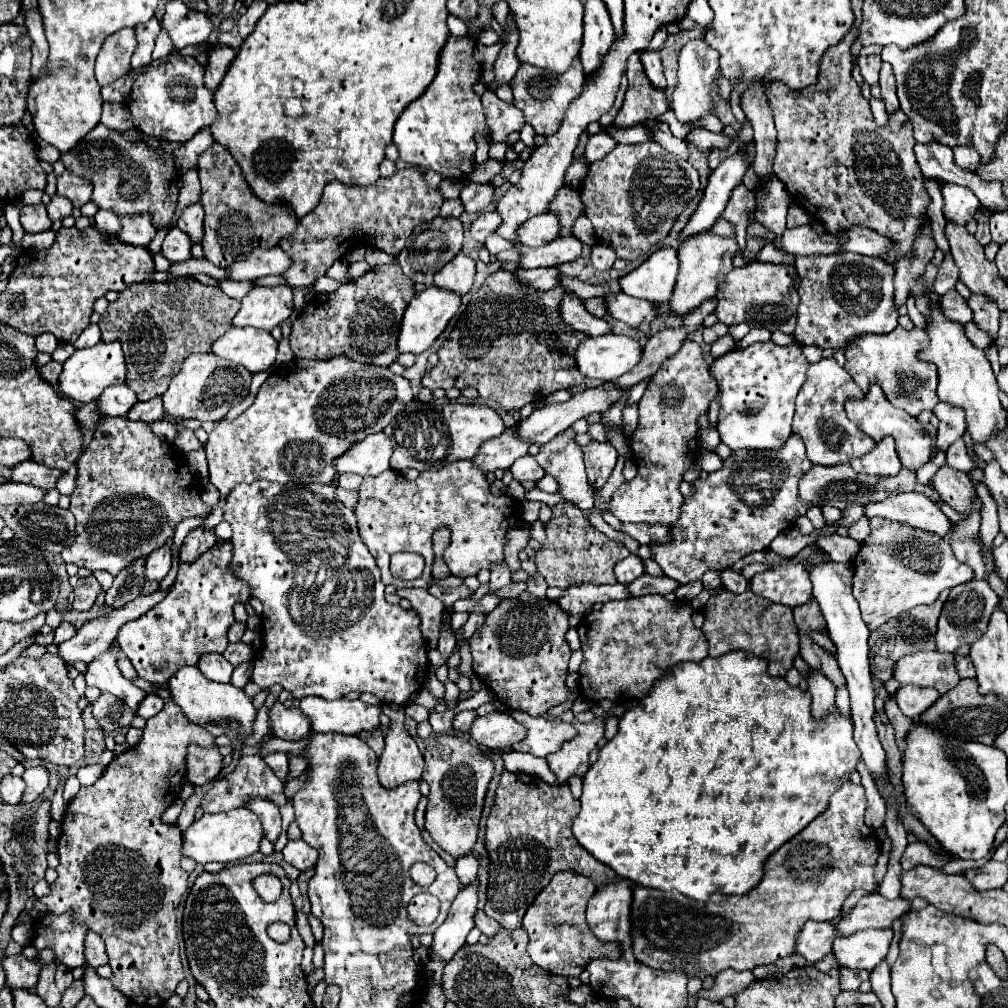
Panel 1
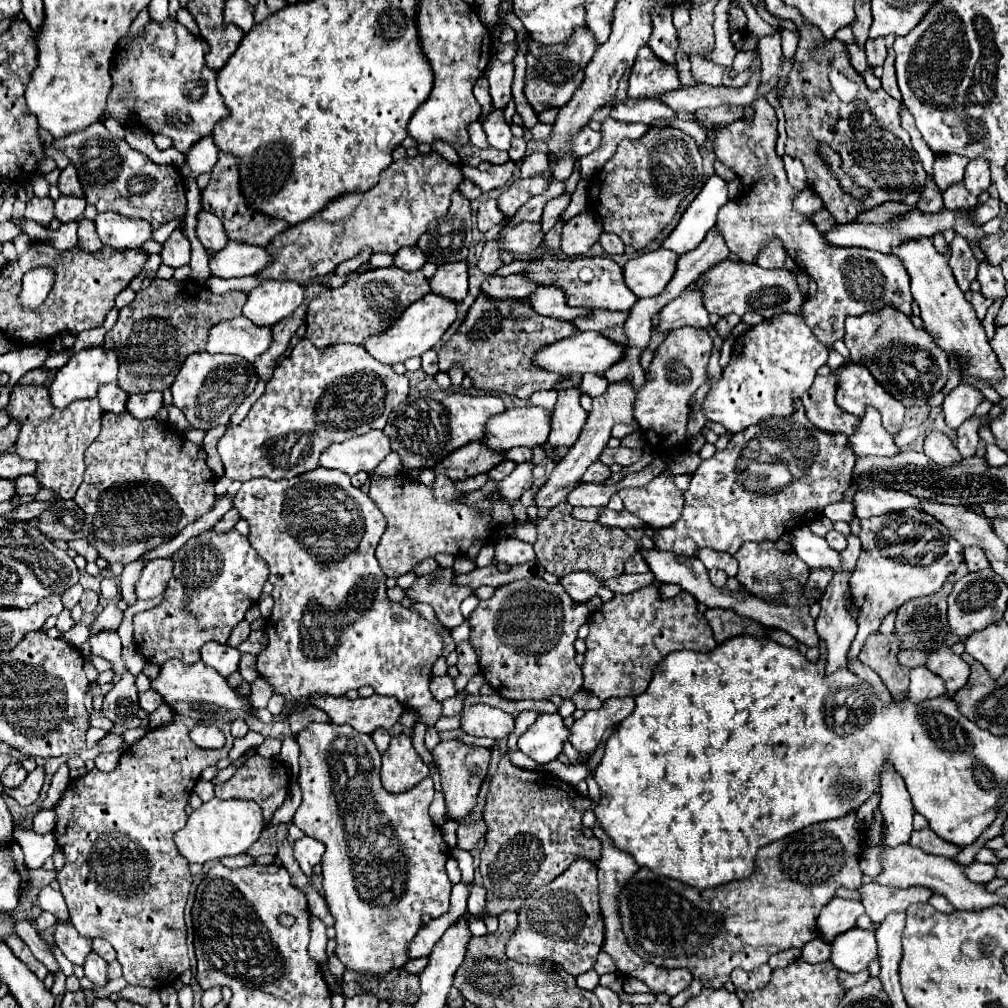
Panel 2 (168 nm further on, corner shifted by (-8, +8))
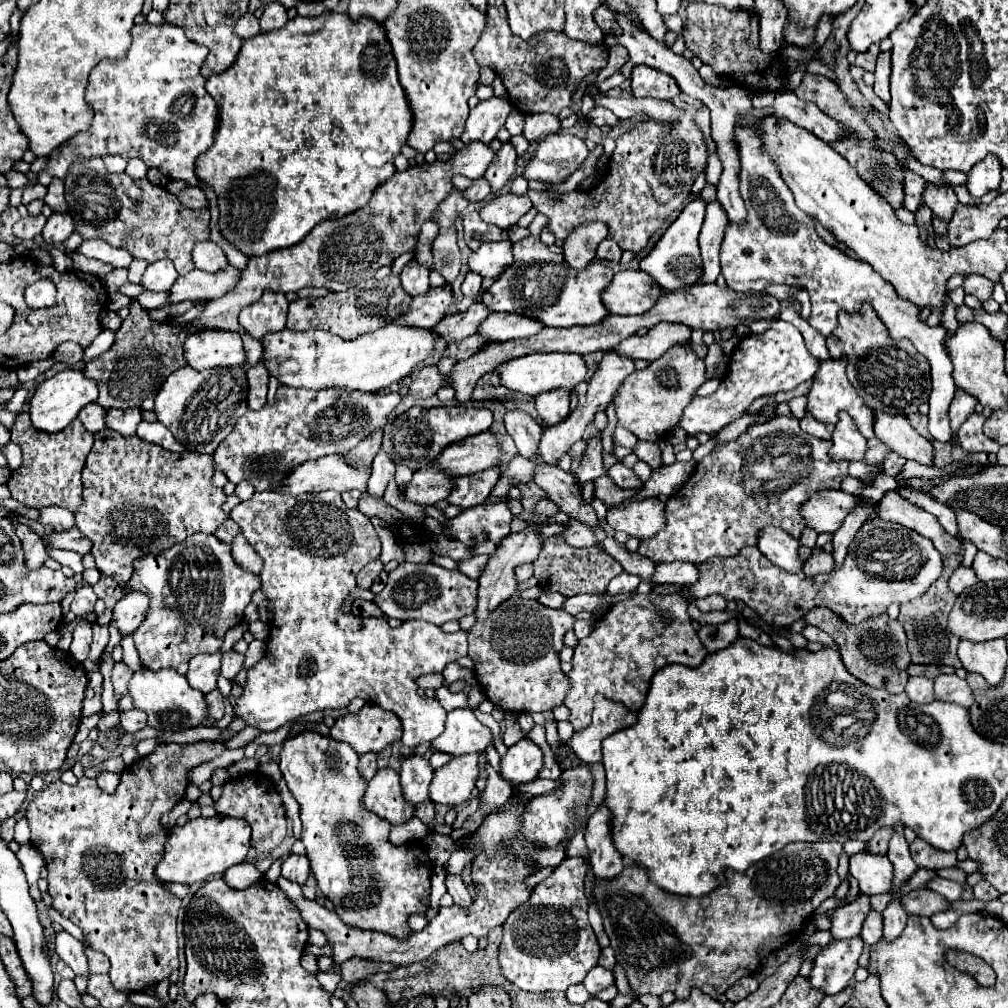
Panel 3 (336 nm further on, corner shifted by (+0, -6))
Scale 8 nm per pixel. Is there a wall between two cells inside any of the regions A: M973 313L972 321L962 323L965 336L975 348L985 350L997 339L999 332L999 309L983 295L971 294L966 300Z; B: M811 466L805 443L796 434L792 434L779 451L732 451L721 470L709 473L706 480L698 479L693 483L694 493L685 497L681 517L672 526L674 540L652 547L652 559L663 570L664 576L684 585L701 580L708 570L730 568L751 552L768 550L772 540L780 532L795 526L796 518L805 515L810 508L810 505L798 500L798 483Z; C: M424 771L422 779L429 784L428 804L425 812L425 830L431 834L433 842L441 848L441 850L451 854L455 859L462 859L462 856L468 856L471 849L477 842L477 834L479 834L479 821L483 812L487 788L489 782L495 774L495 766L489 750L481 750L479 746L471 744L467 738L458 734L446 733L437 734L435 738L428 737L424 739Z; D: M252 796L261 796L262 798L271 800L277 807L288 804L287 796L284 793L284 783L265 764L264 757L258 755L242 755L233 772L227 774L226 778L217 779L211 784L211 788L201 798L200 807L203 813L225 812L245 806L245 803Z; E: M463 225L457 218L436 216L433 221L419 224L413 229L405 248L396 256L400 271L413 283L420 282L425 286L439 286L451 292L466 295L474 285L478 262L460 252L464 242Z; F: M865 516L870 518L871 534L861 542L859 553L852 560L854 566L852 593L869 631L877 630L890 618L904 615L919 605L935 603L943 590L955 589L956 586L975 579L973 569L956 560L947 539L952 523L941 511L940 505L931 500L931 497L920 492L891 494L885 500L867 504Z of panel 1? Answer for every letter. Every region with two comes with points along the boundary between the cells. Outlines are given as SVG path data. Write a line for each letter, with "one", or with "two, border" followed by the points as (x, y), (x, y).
A: two, border (972, 320), (980, 330), (994, 340)
B: one
C: one
D: one
E: two, border (459, 250), (434, 274), (434, 284)
F: two, border (870, 518), (874, 516), (887, 517), (946, 538)

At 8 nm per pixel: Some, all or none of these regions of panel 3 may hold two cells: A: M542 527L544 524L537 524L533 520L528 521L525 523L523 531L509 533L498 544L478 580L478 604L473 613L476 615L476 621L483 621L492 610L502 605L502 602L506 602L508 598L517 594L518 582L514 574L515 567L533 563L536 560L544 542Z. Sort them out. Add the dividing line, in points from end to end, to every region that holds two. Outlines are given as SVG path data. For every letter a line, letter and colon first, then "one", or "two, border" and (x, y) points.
A: one

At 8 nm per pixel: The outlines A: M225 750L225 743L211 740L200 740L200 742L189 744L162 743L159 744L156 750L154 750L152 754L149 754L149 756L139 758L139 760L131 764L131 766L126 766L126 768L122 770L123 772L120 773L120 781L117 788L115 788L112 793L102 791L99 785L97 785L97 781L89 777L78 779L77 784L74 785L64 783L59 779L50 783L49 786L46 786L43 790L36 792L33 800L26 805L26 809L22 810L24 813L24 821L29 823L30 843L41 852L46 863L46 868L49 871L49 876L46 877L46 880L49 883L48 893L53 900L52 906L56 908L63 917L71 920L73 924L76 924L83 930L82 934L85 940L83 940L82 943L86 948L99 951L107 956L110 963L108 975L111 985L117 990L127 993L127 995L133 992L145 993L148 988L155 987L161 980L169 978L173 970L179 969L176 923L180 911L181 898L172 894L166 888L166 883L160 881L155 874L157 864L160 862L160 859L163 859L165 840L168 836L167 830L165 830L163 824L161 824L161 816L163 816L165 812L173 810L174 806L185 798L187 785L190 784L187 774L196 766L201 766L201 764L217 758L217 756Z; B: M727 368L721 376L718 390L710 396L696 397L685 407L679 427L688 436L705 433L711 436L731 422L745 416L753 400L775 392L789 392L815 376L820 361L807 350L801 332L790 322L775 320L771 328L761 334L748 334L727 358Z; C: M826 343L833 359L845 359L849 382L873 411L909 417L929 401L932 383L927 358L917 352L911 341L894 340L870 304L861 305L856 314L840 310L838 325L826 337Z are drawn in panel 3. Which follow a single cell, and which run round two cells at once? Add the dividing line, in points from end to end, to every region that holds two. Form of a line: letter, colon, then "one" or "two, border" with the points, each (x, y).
A: one
B: one
C: one

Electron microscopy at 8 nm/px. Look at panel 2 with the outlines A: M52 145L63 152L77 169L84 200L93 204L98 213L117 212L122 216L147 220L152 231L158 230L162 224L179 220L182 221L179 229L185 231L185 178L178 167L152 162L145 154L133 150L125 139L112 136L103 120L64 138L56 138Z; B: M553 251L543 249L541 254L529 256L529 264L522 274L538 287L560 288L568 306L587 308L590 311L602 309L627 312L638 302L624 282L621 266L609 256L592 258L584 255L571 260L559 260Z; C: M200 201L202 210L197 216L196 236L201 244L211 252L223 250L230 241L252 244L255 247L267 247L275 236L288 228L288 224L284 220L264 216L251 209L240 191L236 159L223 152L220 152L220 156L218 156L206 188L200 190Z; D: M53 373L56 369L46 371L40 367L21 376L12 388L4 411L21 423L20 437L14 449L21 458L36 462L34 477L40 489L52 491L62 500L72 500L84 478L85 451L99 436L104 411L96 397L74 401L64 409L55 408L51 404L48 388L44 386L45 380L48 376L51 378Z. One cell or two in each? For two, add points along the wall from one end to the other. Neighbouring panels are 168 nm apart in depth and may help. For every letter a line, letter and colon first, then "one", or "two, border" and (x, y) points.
A: one
B: one
C: two, border (202, 210), (210, 211), (218, 219), (229, 241)
D: two, border (16, 385), (30, 386), (43, 385)

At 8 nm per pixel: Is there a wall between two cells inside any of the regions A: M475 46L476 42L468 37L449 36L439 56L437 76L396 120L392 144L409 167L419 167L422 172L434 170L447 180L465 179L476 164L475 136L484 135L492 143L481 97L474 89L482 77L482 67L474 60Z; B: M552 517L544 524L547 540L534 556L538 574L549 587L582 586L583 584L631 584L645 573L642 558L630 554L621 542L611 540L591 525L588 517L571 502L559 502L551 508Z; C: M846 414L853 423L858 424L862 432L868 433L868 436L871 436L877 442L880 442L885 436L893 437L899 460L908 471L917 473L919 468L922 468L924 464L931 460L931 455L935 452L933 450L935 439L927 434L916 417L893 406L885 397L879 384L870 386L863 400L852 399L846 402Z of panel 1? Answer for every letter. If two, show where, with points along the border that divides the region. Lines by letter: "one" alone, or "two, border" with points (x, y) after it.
A: one
B: two, border (630, 554), (621, 559), (613, 568), (617, 581)
C: one

